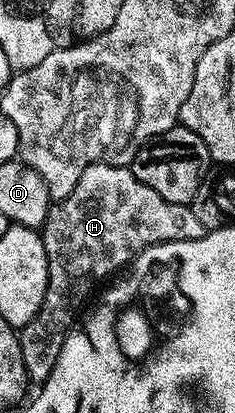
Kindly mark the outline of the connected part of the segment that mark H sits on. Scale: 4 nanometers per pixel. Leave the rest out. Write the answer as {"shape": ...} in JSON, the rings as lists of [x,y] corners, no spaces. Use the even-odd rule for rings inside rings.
{"shape":[[[93,163],[83,169],[83,177],[79,177],[75,189],[71,189],[66,199],[58,199],[50,206],[45,225],[40,228],[40,232],[43,245],[47,249],[47,293],[43,297],[39,313],[35,313],[32,321],[19,331],[23,365],[29,374],[29,382],[33,385],[43,384],[47,377],[51,377],[51,369],[55,369],[55,361],[59,359],[59,349],[63,349],[65,334],[74,326],[73,314],[100,279],[107,278],[116,267],[124,268],[148,247],[175,241],[199,241],[199,237],[203,237],[206,230],[195,218],[190,204],[172,203],[159,197],[159,193],[155,193],[151,185],[140,183],[129,167]]]}

